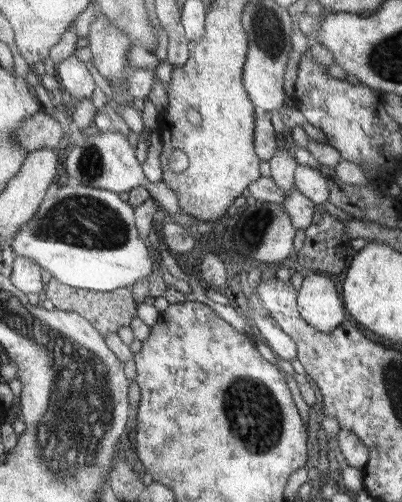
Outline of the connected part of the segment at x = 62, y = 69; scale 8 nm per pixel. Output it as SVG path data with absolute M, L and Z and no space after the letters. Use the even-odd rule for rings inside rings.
M70 55L68 58L54 64L54 66L55 73L60 78L59 88L67 103L90 100L96 86L84 65L84 61Z

